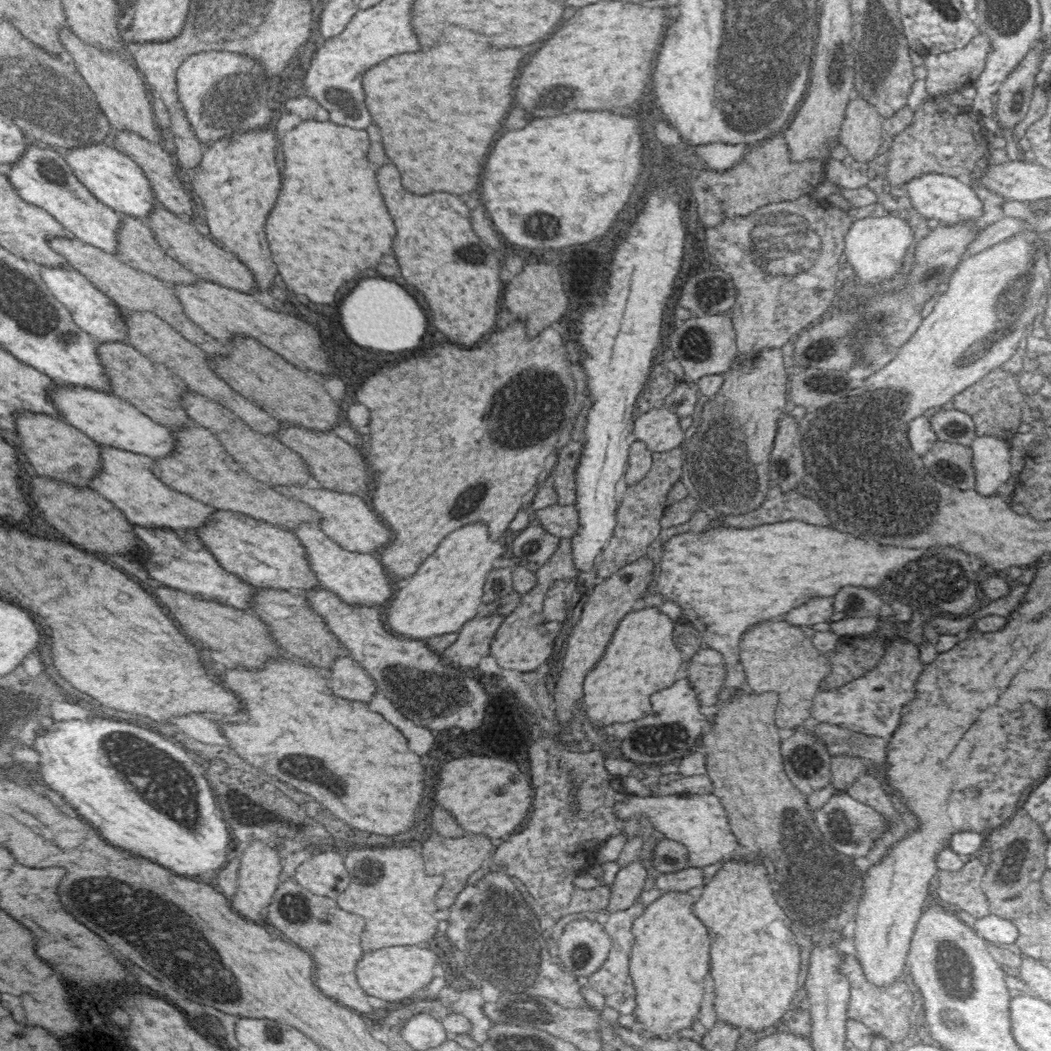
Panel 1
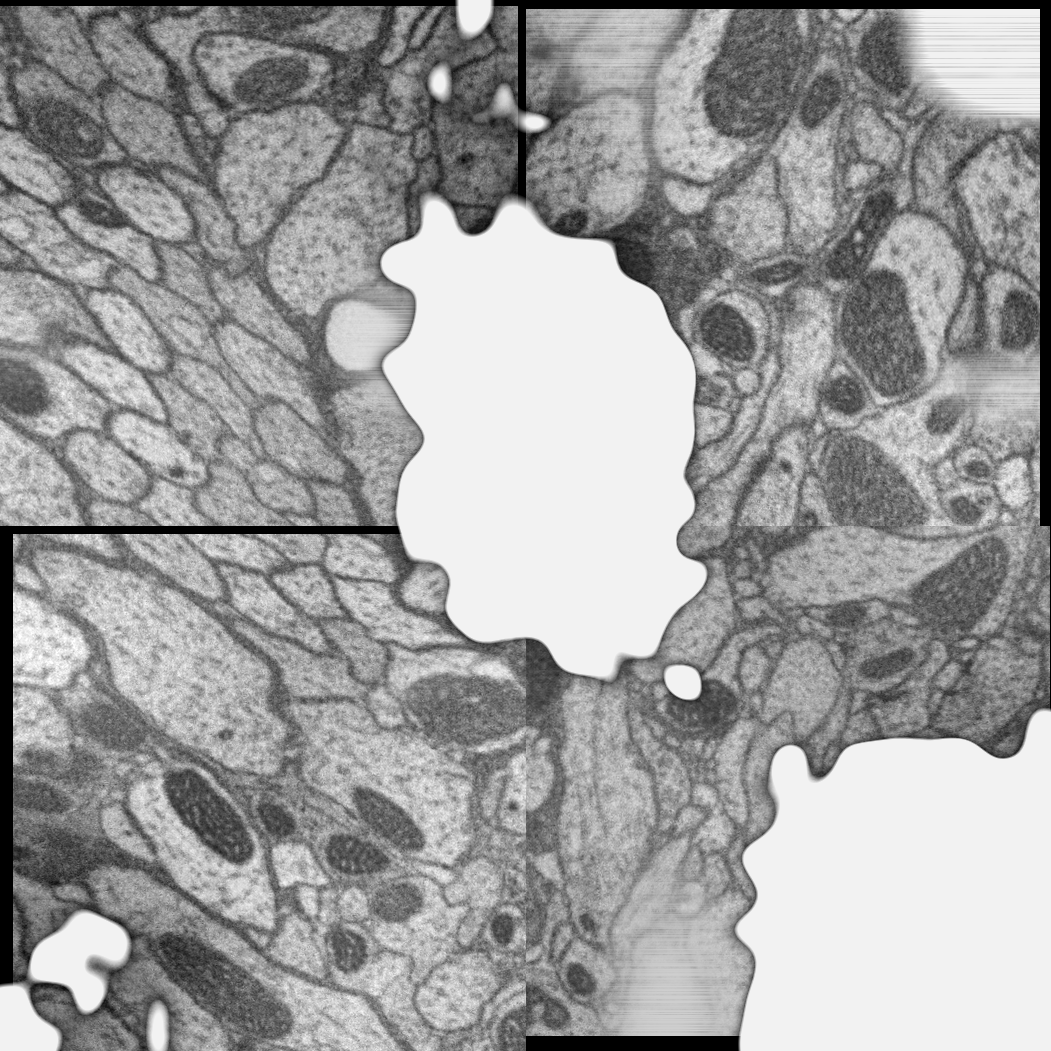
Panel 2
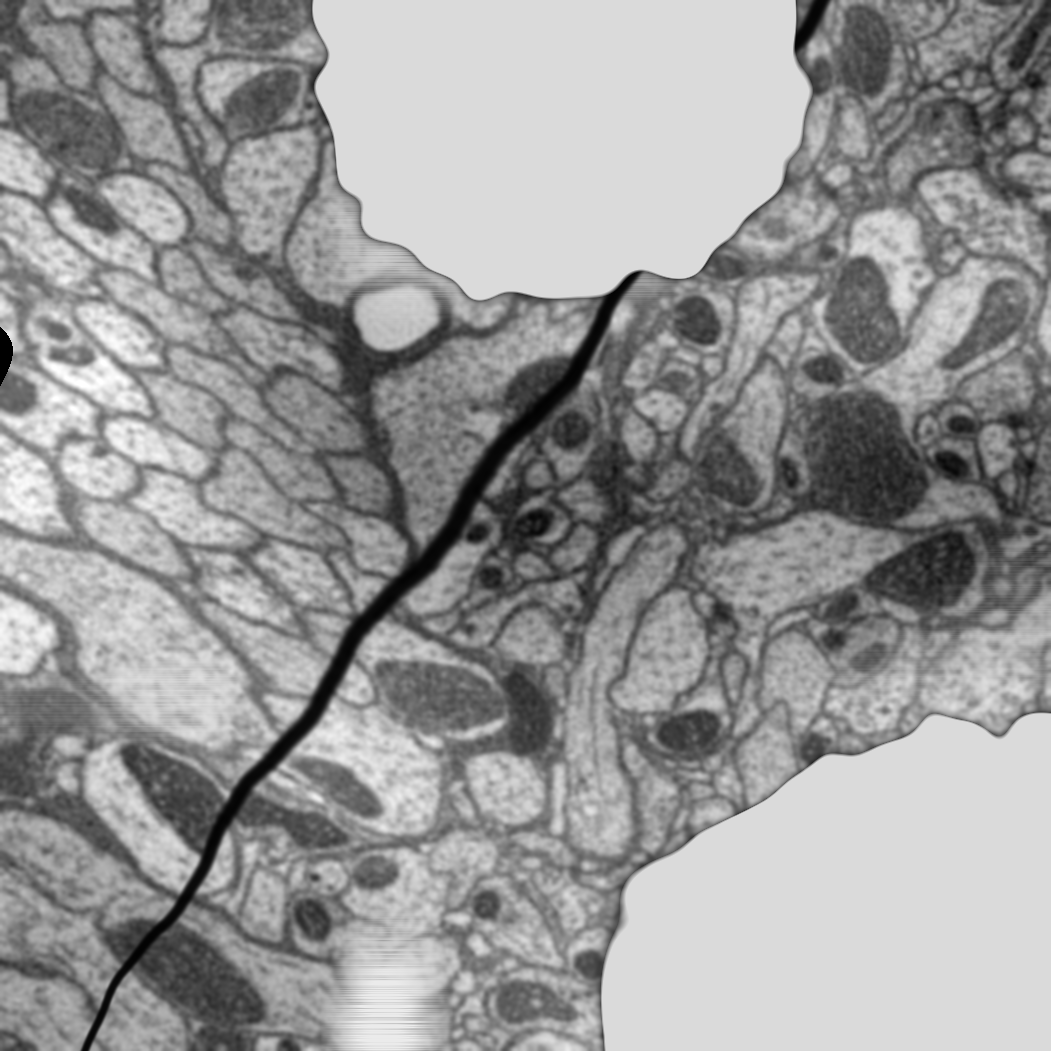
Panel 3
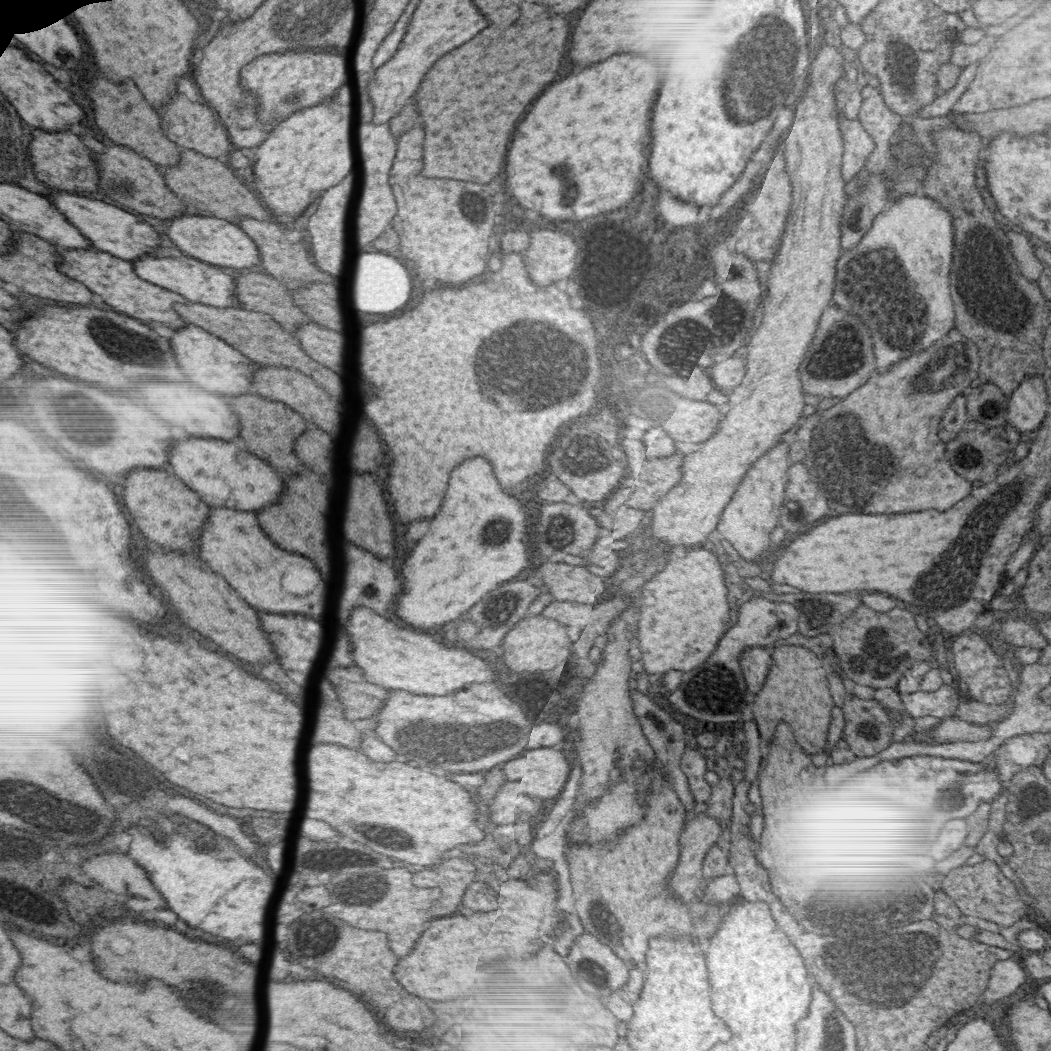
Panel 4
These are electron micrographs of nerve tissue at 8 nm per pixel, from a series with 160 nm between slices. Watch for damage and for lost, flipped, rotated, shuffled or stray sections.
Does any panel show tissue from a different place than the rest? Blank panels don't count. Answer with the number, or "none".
none

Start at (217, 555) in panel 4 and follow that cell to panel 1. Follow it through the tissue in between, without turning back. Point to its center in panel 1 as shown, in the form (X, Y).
(127, 479)

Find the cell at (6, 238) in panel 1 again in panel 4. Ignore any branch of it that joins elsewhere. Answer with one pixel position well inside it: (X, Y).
(109, 277)

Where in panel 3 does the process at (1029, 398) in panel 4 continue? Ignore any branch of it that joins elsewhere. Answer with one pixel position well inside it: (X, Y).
(997, 445)

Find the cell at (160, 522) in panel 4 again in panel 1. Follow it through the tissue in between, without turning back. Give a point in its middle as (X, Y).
(51, 447)

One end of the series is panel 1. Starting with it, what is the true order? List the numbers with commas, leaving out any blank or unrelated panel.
1, 3, 2, 4

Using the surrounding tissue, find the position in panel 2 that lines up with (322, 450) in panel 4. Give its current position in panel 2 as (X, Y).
(262, 469)

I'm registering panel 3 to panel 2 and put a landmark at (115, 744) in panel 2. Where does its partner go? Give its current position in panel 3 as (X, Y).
(102, 742)

